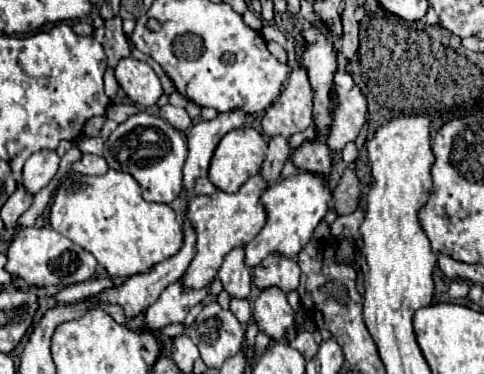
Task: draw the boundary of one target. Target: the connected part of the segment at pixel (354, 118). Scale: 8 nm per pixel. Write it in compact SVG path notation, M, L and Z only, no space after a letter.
M337 71L334 75L338 107L334 111L334 123L328 135L328 147L340 151L348 141L354 141L366 123L366 97L352 81L348 73Z

